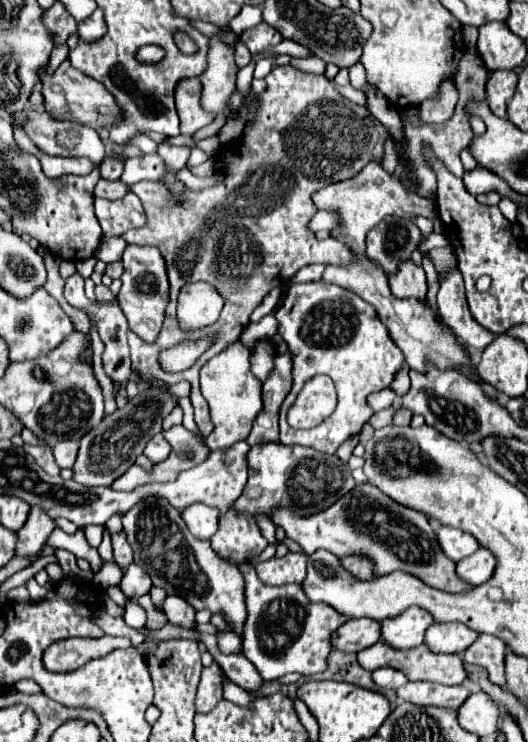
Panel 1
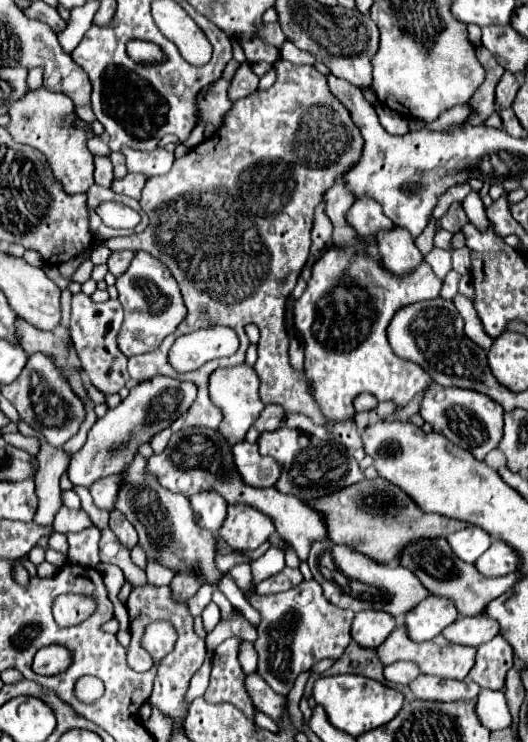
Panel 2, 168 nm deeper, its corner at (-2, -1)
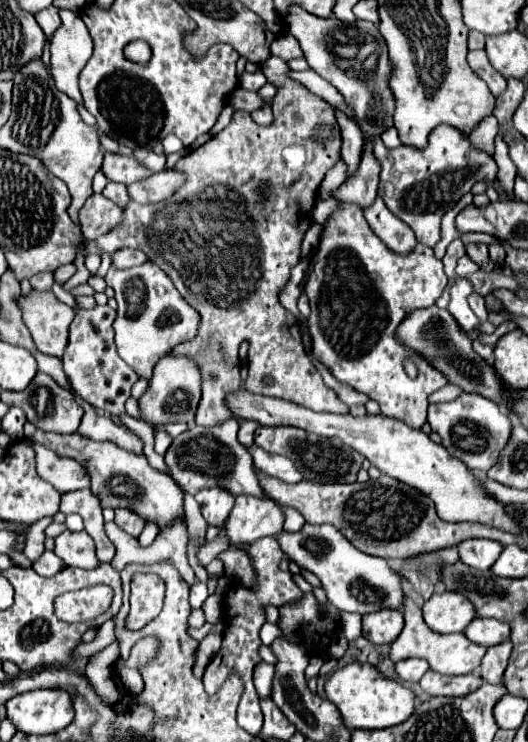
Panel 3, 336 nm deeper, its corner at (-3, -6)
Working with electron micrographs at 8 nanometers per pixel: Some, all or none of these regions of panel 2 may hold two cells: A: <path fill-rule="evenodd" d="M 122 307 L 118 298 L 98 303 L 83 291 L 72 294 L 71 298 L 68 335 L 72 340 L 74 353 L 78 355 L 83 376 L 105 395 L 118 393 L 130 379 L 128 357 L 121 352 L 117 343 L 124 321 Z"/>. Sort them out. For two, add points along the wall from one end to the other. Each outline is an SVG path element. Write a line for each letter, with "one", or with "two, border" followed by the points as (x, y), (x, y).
A: one

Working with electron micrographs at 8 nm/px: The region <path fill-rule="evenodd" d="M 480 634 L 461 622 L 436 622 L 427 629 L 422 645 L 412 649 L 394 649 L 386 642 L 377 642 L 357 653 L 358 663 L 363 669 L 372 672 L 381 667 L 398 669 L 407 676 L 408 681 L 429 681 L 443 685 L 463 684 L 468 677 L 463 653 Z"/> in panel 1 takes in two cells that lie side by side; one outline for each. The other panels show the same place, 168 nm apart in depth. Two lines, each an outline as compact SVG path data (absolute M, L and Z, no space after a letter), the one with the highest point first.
M436 622L427 629L424 643L435 653L463 654L479 636L461 622Z
M377 642L367 649L357 653L358 663L363 669L372 672L381 667L398 669L407 676L408 681L429 681L443 685L463 684L468 677L465 670L463 654L457 653L435 653L430 646L418 645L412 649L394 649L386 642Z

